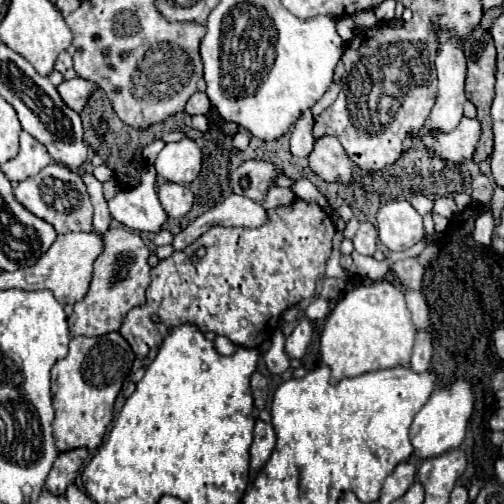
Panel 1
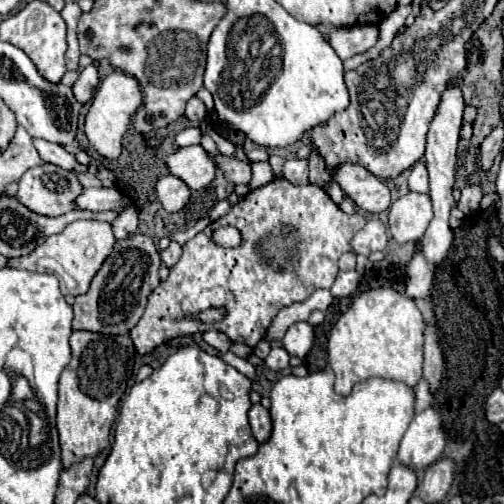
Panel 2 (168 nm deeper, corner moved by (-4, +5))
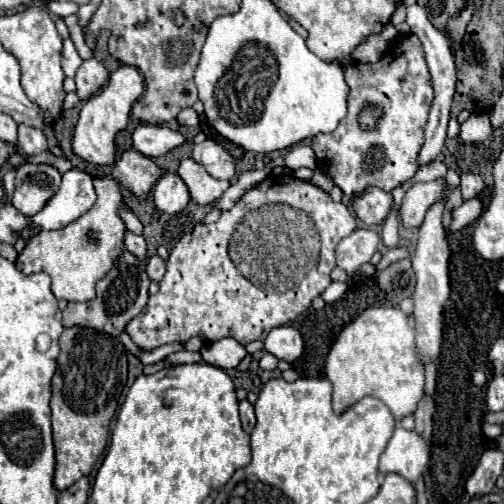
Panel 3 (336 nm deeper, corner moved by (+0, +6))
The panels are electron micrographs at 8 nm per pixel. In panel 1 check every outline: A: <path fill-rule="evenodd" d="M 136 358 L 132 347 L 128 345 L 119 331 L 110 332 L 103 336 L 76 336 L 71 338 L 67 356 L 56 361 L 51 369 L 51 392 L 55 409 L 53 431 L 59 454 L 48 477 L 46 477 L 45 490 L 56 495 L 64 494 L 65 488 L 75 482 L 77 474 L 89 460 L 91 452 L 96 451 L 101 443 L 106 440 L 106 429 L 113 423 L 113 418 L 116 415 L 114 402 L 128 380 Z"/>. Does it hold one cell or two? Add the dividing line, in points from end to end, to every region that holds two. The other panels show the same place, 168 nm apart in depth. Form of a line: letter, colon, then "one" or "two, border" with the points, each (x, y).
A: two, border (58, 452), (81, 446), (90, 453)

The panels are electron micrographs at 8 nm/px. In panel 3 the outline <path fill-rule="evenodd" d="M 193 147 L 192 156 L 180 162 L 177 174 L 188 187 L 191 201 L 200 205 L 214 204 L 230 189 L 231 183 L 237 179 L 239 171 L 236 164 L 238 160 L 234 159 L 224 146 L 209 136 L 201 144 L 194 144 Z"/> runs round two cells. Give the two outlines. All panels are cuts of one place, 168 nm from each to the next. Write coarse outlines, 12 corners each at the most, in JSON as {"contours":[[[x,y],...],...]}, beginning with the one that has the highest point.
{"contours":[[[211,137],[192,158],[213,178],[235,181],[238,160]],[[192,157],[180,162],[177,174],[191,201],[214,204],[231,181],[213,178]]]}

